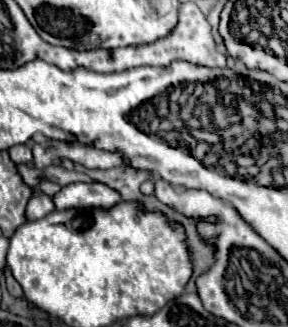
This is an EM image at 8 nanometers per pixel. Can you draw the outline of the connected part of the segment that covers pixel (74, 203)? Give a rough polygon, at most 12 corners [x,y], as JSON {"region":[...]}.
{"region":[[71,183],[61,209],[111,209],[121,195],[103,183]]}

